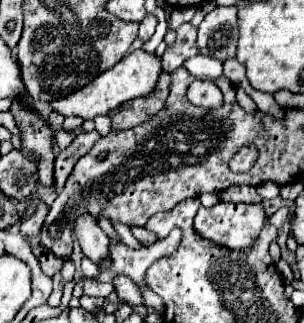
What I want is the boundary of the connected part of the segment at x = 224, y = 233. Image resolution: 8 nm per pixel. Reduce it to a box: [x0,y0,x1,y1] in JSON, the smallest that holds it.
[195,201,265,249]

